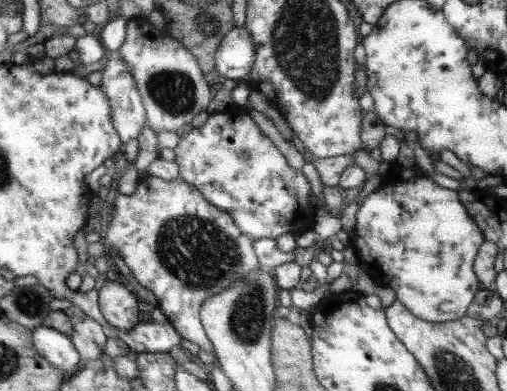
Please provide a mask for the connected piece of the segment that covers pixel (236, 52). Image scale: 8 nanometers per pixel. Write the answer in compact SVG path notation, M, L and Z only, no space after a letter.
M235 27L216 52L216 70L226 79L245 79L255 63L255 47L244 27Z

